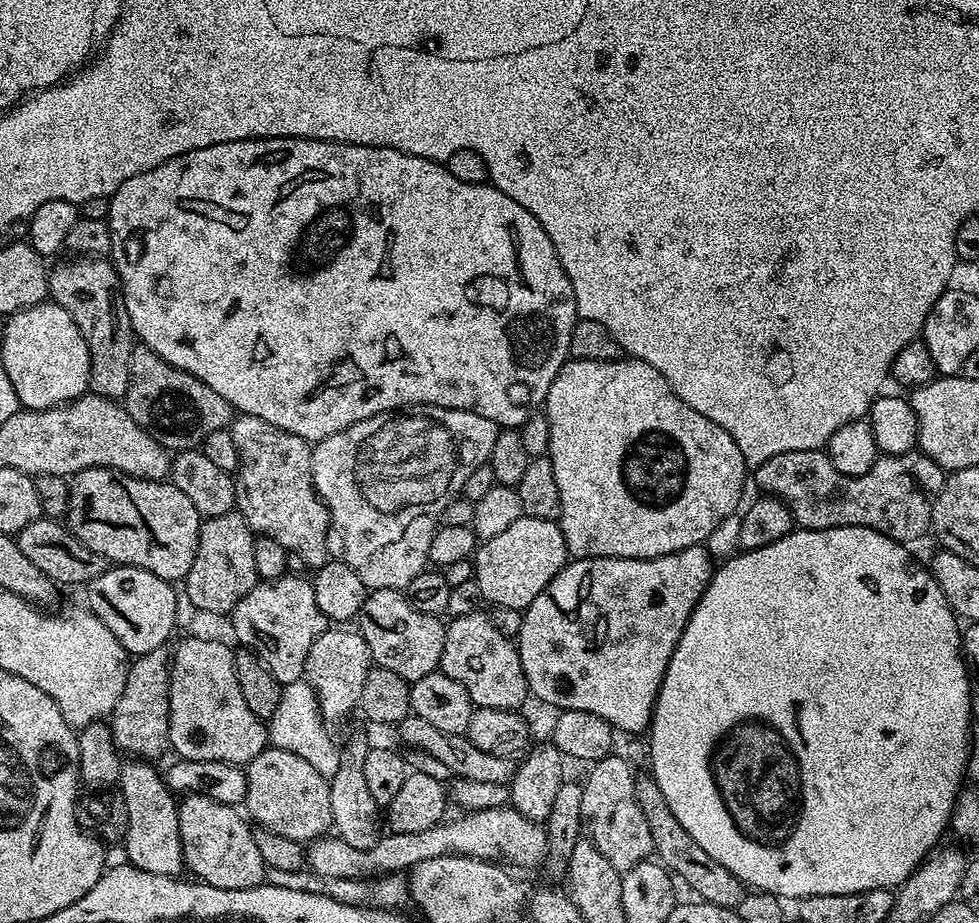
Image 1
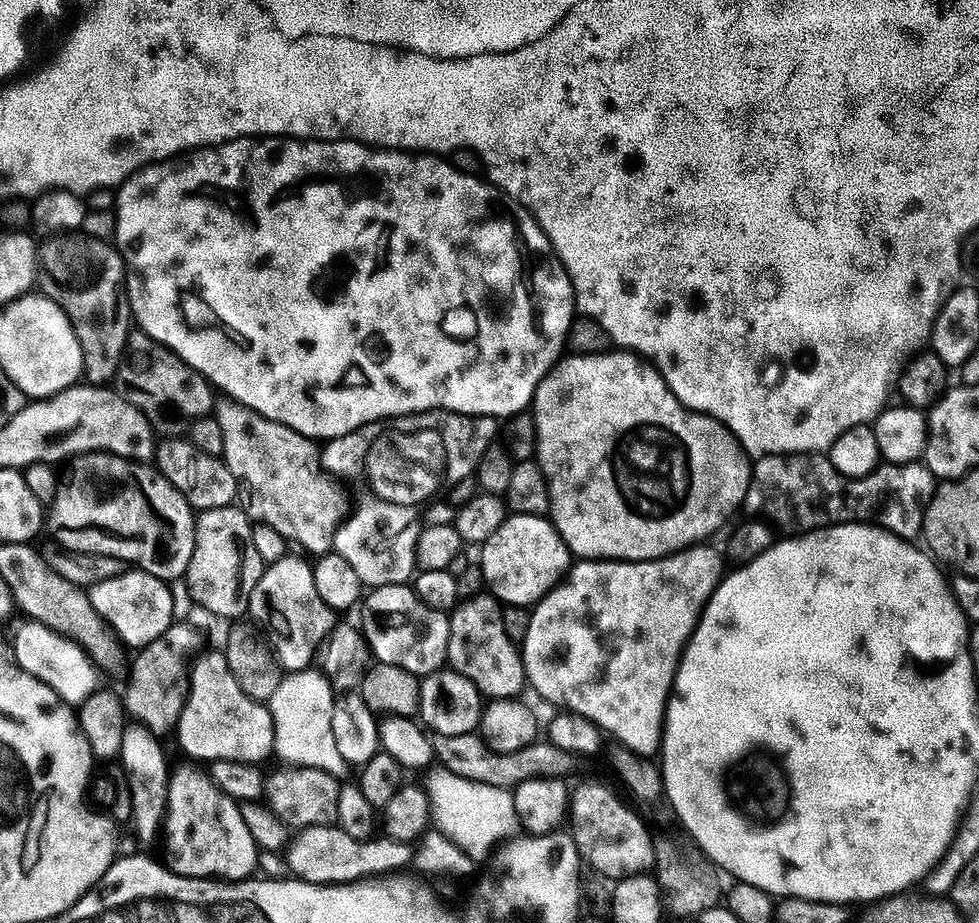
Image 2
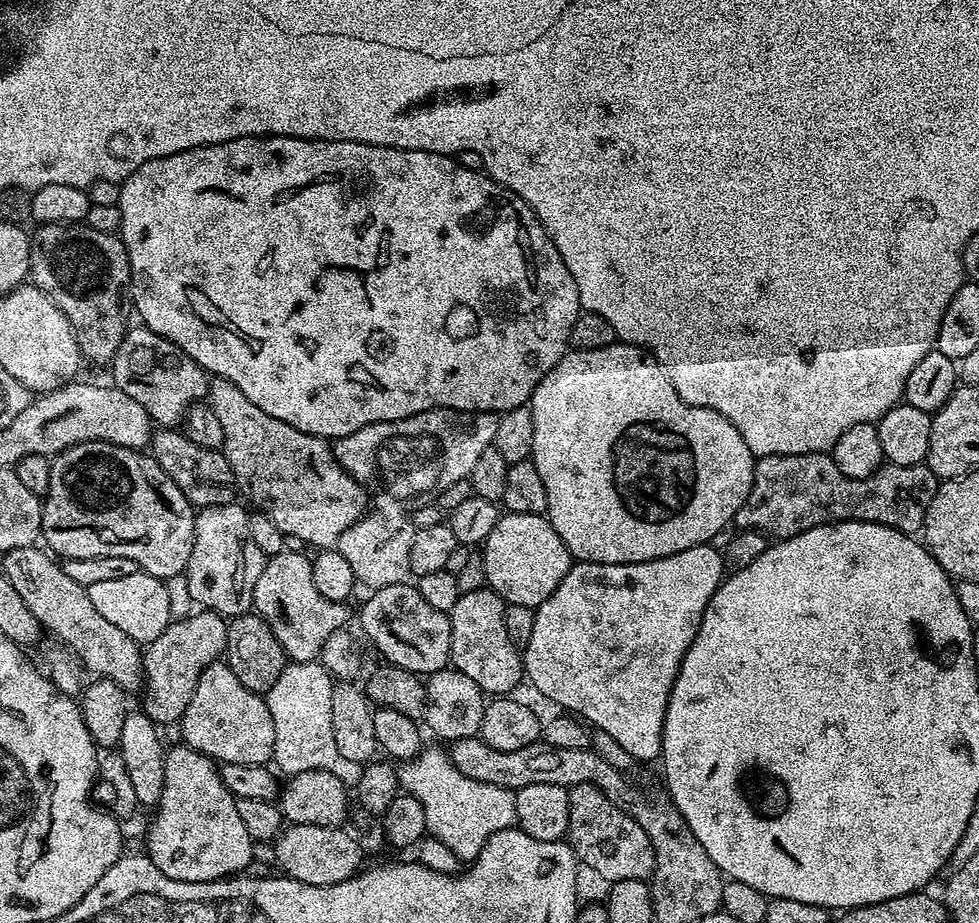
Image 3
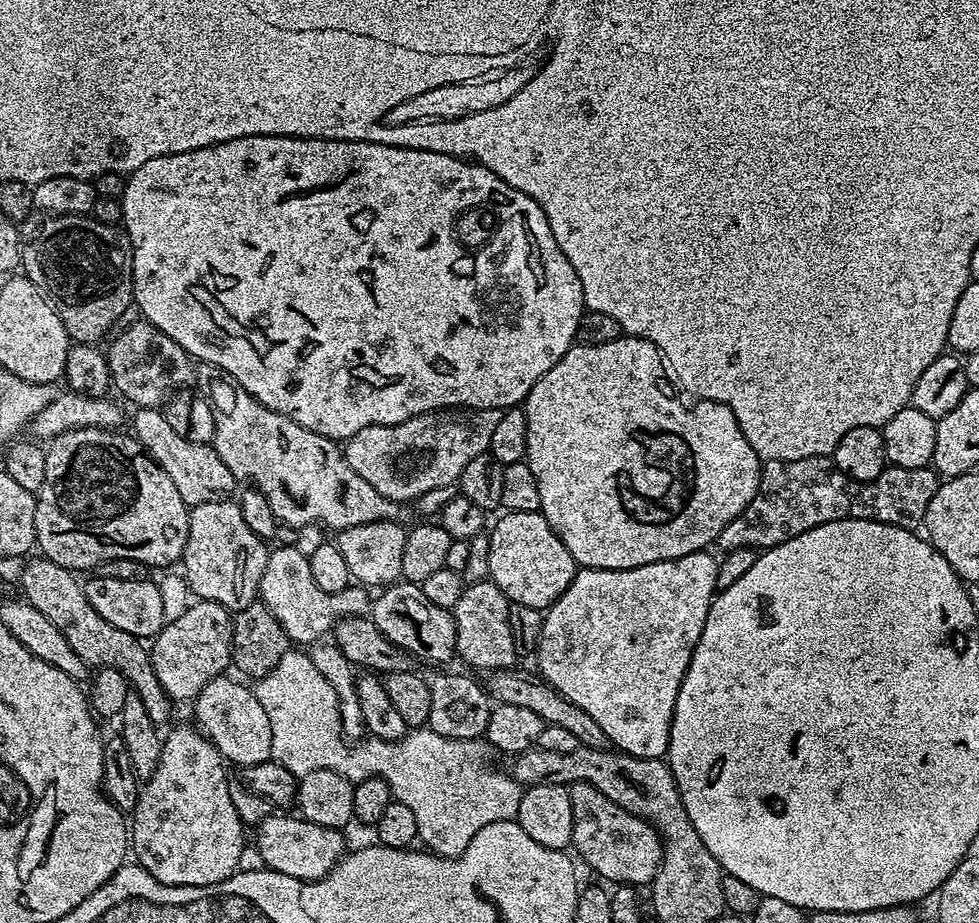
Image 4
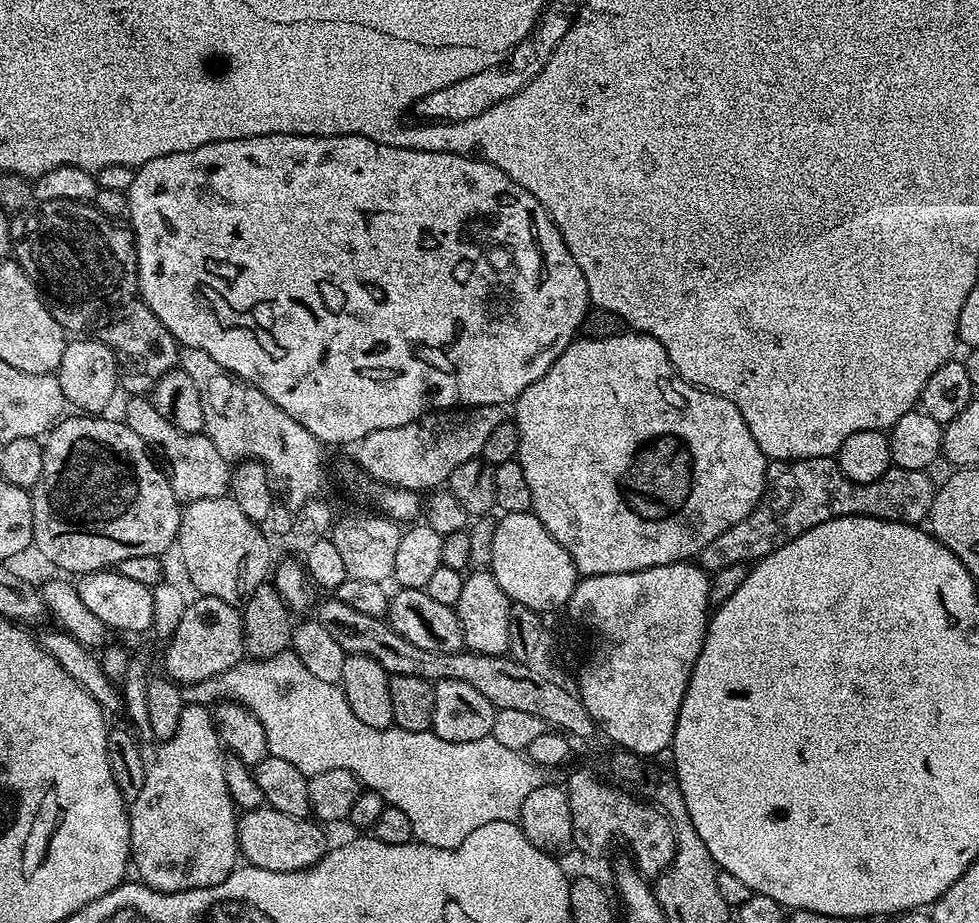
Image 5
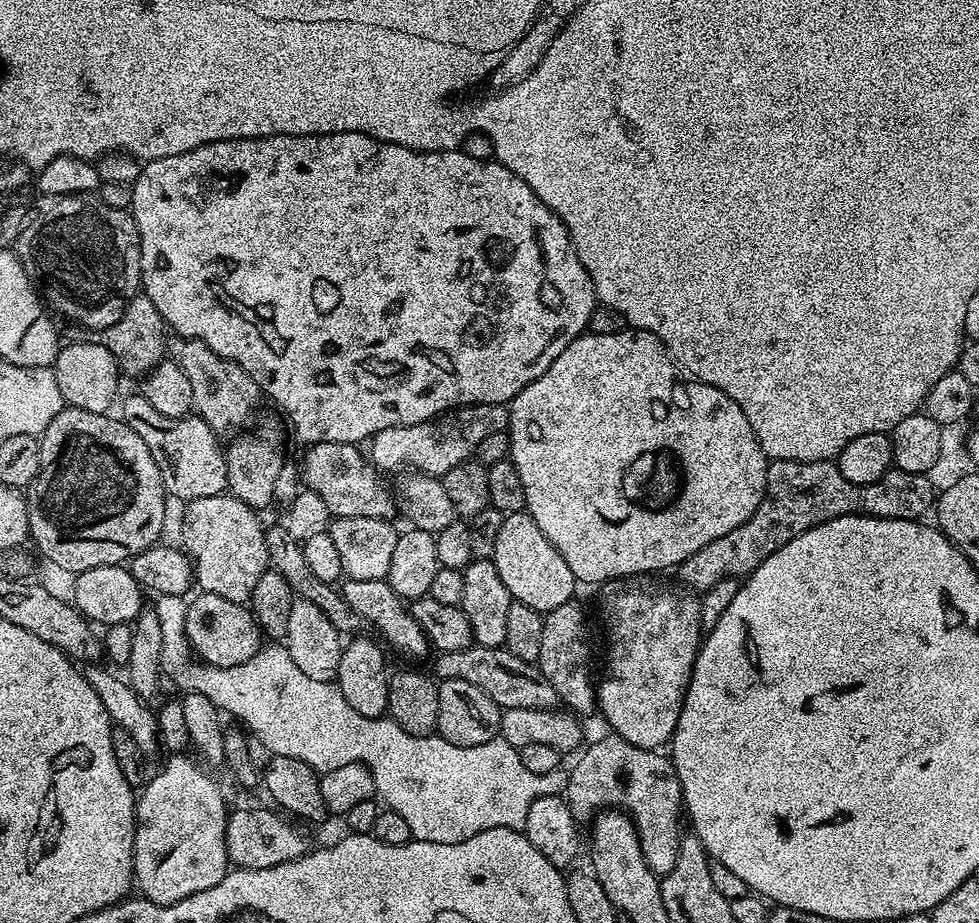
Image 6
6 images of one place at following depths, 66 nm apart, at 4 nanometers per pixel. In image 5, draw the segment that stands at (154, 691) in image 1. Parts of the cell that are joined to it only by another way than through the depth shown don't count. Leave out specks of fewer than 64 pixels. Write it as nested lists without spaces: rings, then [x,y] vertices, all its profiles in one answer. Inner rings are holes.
[[[197,595],[196,601],[185,607],[178,626],[167,637],[164,668],[169,680],[180,686],[191,686],[199,680],[209,680],[245,659],[244,618],[235,604],[222,602],[222,598]]]

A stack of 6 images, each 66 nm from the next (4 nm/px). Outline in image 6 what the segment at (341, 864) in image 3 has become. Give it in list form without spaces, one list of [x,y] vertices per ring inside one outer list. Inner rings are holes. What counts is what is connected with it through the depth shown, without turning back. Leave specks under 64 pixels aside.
[[[240,808],[237,812],[236,809],[229,811],[226,822],[226,850],[229,861],[237,869],[273,868],[296,860],[309,851],[310,844],[304,841],[303,834],[295,828],[297,825],[285,819],[279,811],[268,808]]]

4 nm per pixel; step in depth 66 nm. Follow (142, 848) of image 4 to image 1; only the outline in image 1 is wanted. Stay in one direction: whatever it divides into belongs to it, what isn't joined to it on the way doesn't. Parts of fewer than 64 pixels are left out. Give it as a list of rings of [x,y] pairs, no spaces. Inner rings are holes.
[[[188,794],[178,804],[178,830],[185,869],[195,879],[222,890],[256,888],[266,880],[266,865],[255,846],[253,829],[248,828],[249,821],[236,812],[239,811],[233,805],[214,802],[209,796]]]

